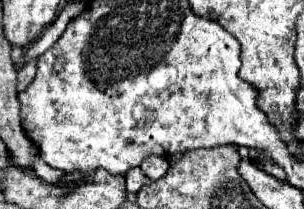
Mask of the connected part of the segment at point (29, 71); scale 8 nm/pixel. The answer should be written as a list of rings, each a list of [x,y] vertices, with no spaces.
[[[37,58],[35,60],[29,60],[21,70],[19,70],[19,78],[17,78],[17,90],[25,90],[31,80],[35,78],[35,70],[37,70]]]

